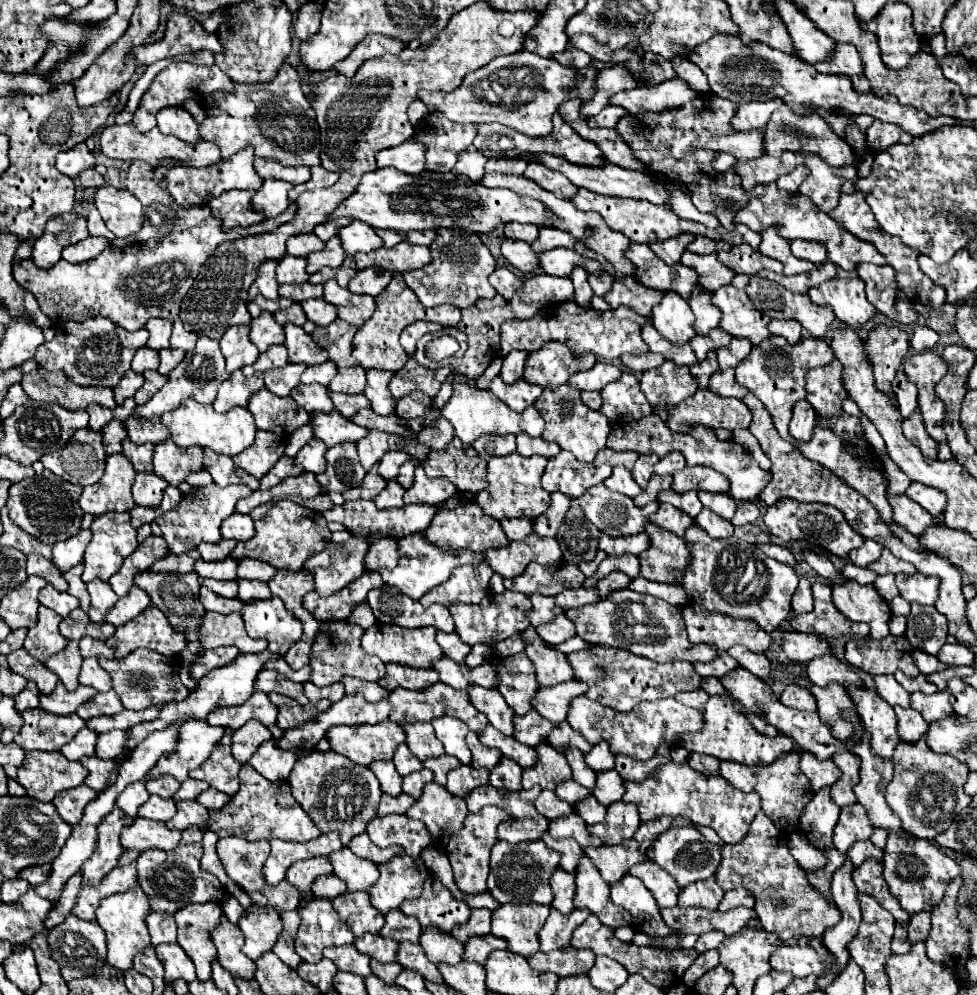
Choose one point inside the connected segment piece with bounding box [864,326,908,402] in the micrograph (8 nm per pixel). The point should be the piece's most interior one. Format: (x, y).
(886, 347)

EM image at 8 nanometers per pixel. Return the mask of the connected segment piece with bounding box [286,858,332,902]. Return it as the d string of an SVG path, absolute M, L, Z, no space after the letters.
M308 858L288 868L286 880L302 892L302 902L308 902L308 898L312 898L312 890L310 890L312 882L324 874L332 874L330 860L328 858Z

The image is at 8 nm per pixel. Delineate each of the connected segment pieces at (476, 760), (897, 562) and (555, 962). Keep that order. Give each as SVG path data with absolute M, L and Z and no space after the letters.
M470 732L470 734L466 736L466 742L468 742L468 748L470 748L470 752L472 752L472 766L492 770L492 768L500 762L502 754L500 754L498 750L492 750L492 748L480 744L478 734L472 734L472 732Z
M884 548L882 556L876 562L872 562L872 566L868 566L868 568L876 574L898 574L898 572L914 574L916 572L916 568L910 562L904 562L904 560L896 558L888 548Z
M560 948L554 952L536 952L530 954L526 960L538 972L554 972L556 976L578 976L586 974L594 966L592 950L578 950L578 948Z

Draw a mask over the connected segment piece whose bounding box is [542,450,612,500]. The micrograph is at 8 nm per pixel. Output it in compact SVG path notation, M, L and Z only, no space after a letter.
M560 452L552 458L548 458L544 476L542 476L542 488L546 492L562 492L564 496L576 500L584 490L590 486L596 486L604 482L612 474L612 468L608 464L596 466L576 460L568 452Z

